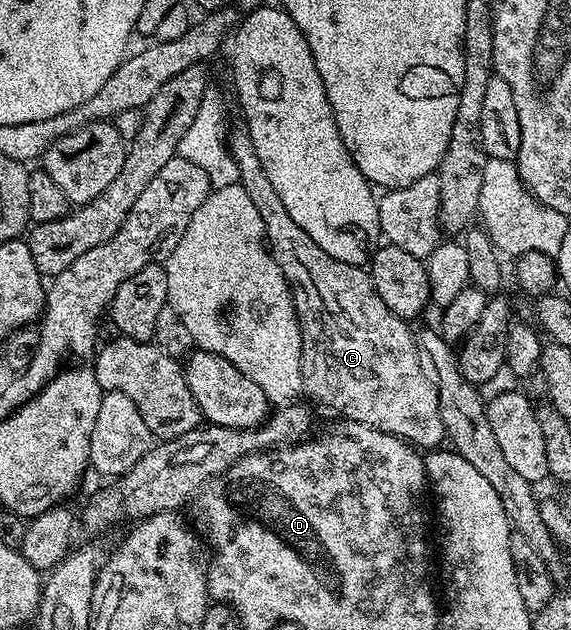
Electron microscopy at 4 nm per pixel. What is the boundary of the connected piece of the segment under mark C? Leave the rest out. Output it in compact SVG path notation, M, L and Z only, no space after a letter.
M233 130L228 136L228 148L238 165L240 186L246 189L246 193L250 193L250 201L254 201L254 205L258 205L258 213L264 222L266 243L272 252L272 257L282 269L284 276L287 277L288 286L292 288L292 300L296 306L296 313L300 316L300 332L302 333L302 361L300 362L300 368L302 369L302 385L304 386L303 394L305 396L309 395L316 403L325 403L330 410L337 411L340 414L337 416L343 417L347 422L361 423L367 427L385 431L388 435L397 435L398 438L411 443L417 449L435 448L439 444L436 442L442 439L444 435L444 426L440 416L440 402L438 401L438 389L436 388L435 378L430 374L429 368L422 358L417 336L414 334L414 331L412 335L411 329L408 328L411 326L405 320L399 319L386 303L382 301L382 297L378 297L376 286L372 283L372 276L364 267L355 267L346 261L338 261L334 257L330 257L330 253L326 253L326 249L319 247L314 241L314 237L310 237L310 233L306 233L306 229L294 225L294 217L290 217L290 213L286 213L282 200L278 198L278 193L274 193L274 185L270 185L270 177L266 177L266 169L262 169L262 161L258 161L258 153L254 153L254 145L247 130Z

